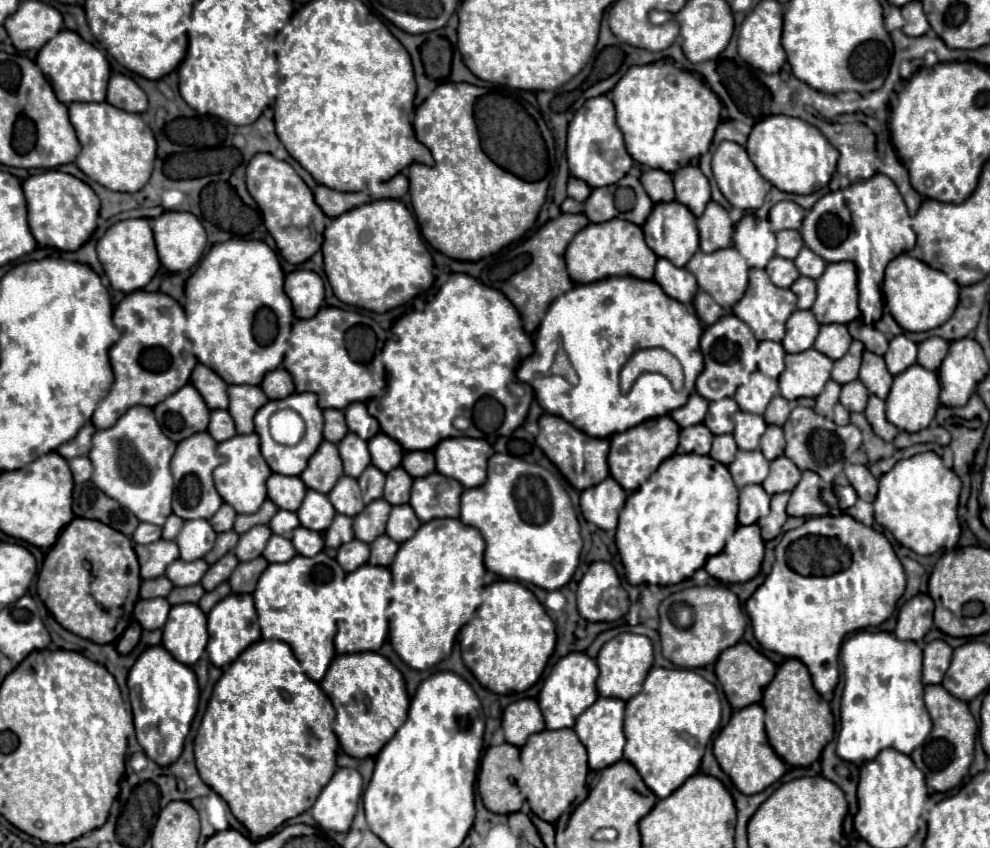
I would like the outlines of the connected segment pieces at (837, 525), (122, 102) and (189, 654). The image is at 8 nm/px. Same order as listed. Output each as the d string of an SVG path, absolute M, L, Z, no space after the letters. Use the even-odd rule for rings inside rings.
M849 514L807 518L803 526L783 534L775 554L777 560L771 574L745 604L753 624L755 640L765 650L777 652L785 658L801 660L809 668L813 686L819 694L833 692L839 682L839 650L843 638L851 632L879 626L891 618L899 598L905 592L903 566L895 556L891 542L881 532L857 522ZM808 535L836 538L827 540L823 546L792 544ZM843 542L849 542L849 548ZM851 550L853 566L849 566ZM841 570L845 570L845 574L837 574Z
M113 74L107 88L107 102L119 110L143 114L147 110L147 96L145 92L123 74Z
M173 606L163 626L161 646L185 666L193 666L205 652L209 634L207 634L207 616L199 606Z

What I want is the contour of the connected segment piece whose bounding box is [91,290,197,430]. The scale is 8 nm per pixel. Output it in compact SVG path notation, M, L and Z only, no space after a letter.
M137 290L127 294L113 312L113 324L115 328L121 328L121 340L109 350L115 382L91 418L93 426L99 430L113 426L125 410L137 404L155 406L157 402L163 402L169 394L189 382L189 374L197 364L191 344L183 336L185 312L171 296L163 292Z

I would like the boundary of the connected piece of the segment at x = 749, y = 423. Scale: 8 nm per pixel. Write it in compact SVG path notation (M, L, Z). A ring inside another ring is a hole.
M739 410L737 414L733 414L733 422L735 422L733 438L739 446L739 450L757 450L759 440L765 434L765 428L767 428L763 416L745 414L745 412Z

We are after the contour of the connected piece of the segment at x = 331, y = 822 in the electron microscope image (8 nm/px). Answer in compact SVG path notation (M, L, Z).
M339 768L311 808L313 820L333 832L347 832L363 792L363 778L353 768Z

